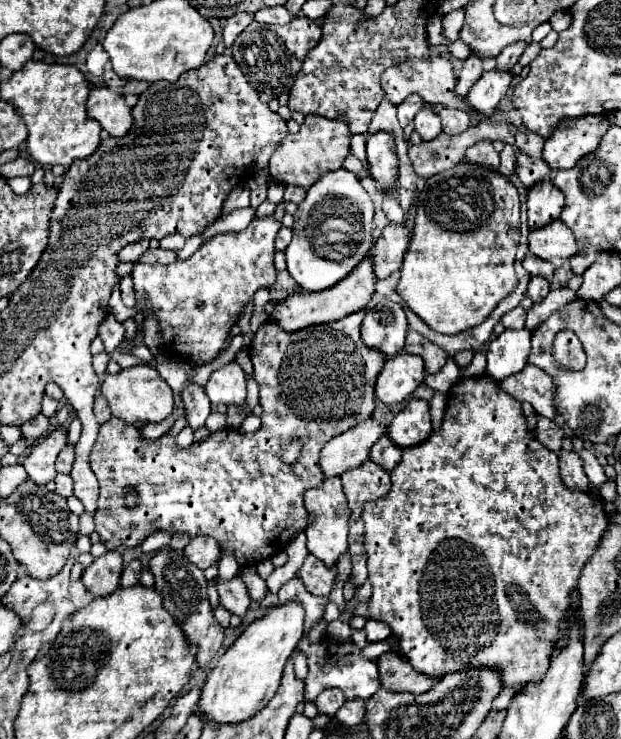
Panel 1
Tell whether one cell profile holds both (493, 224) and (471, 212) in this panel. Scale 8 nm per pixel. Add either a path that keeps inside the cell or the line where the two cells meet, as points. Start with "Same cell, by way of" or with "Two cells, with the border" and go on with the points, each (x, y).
Same cell, by way of (480, 222)

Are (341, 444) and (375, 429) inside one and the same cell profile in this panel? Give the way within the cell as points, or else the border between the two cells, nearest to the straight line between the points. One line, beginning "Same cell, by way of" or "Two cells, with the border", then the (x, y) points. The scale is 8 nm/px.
Same cell, by way of (358, 433)

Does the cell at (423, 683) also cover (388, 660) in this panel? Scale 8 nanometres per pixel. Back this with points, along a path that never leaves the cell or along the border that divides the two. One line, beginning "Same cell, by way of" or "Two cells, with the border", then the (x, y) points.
Same cell, by way of (405, 682), (400, 672)

